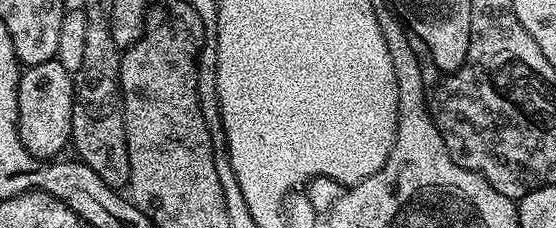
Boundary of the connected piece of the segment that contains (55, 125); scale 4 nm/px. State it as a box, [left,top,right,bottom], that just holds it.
[16,60,74,161]

